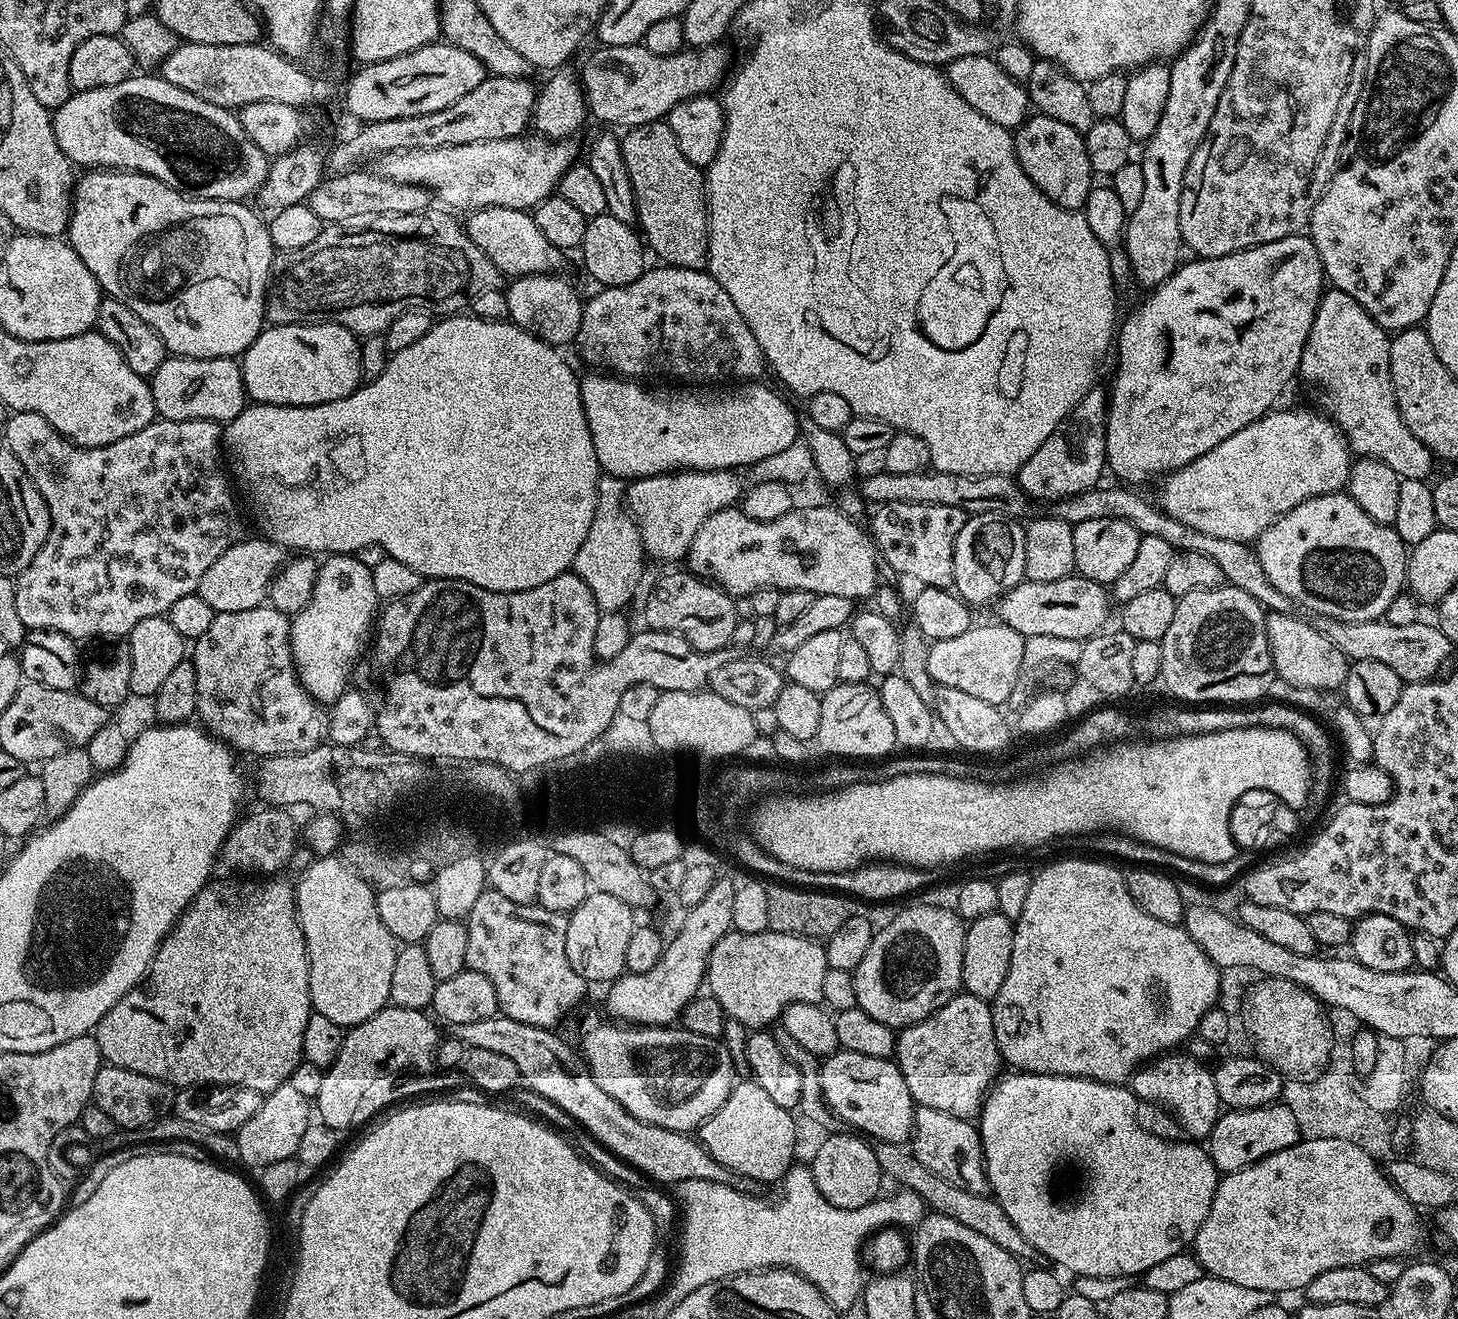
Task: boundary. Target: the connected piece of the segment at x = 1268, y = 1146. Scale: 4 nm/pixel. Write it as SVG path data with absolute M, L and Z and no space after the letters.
M1277 1102L1257 1108L1221 1111L1218 1122L1214 1122L1214 1130L1208 1135L1206 1147L1217 1172L1227 1174L1257 1164L1270 1154L1278 1154L1278 1150L1299 1144L1301 1139L1298 1121L1294 1119L1290 1106Z

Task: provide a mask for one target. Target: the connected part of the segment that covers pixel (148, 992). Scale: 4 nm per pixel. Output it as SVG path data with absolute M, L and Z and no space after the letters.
M222 878L213 879L204 885L197 896L188 904L187 910L176 919L176 925L169 930L152 960L152 967L142 986L127 992L103 1018L96 1023L94 1035L101 1057L122 1070L134 1070L134 1074L146 1074L146 1078L158 1078L177 1089L189 1088L195 1084L221 1084L222 1086L246 1086L262 1093L273 1092L288 1082L304 1055L302 1033L311 1018L310 974L308 973L308 951L302 934L302 926L296 917L296 890L293 881L280 878Z

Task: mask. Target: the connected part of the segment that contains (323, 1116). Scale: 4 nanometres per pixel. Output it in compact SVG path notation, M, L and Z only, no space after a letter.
M389 1006L366 1018L366 1022L347 1029L342 1050L338 1050L338 1058L334 1058L331 1066L324 1069L322 1086L314 1098L319 1123L344 1134L347 1128L356 1128L371 1116L379 1117L393 1107L395 1100L419 1092L443 1093L440 1092L443 1088L451 1086L452 1076L448 1072L432 1072L436 1027L437 1021L427 1011Z

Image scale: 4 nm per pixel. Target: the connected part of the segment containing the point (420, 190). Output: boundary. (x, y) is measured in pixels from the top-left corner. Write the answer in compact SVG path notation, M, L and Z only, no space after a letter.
M353 170L331 175L321 180L307 199L314 214L329 224L351 224L357 220L366 220L370 216L401 216L426 212L430 207L430 193L427 188L406 182L394 182L390 178L375 174L373 171Z

